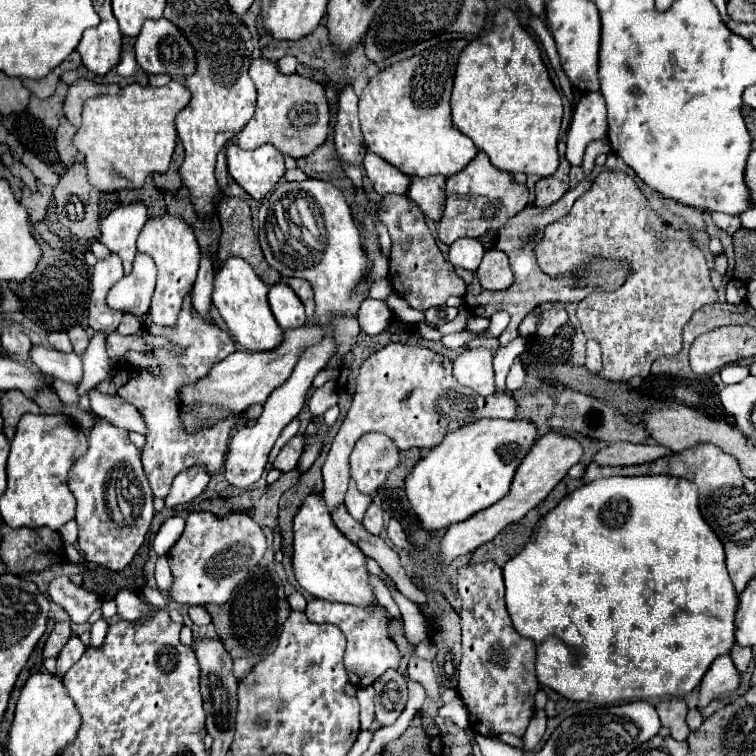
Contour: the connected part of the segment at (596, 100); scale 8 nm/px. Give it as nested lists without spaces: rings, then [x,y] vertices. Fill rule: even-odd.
[[[600,92],[584,94],[574,108],[572,122],[568,128],[566,160],[572,166],[580,166],[584,148],[592,140],[606,138],[606,130],[608,130],[608,126],[606,126],[606,104],[604,104],[602,94]]]

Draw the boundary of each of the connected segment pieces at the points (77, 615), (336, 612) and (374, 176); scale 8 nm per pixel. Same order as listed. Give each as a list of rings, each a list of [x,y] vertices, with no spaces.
[[[56,576],[48,584],[48,596],[52,602],[60,604],[72,622],[86,622],[88,616],[100,608],[100,598],[96,592],[88,592],[80,586],[74,586],[68,576]]]
[[[312,600],[306,606],[306,612],[310,622],[316,624],[334,624],[338,626],[346,640],[346,658],[344,658],[344,666],[348,672],[348,682],[364,688],[370,686],[380,674],[384,674],[384,670],[388,668],[398,668],[400,664],[400,654],[396,650],[396,644],[388,638],[388,614],[382,606],[376,606],[374,612],[370,610],[360,610],[358,606],[344,606],[344,604],[334,604],[334,602],[326,602],[326,600]]]
[[[368,152],[364,158],[364,170],[374,192],[380,196],[386,196],[386,194],[402,196],[410,188],[410,178],[406,174],[400,174],[396,168],[392,168],[392,164],[384,162],[372,152]]]

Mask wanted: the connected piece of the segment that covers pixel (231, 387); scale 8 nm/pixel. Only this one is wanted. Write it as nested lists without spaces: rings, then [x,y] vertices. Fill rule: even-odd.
[[[294,328],[294,330],[284,330],[284,342],[280,348],[272,352],[232,352],[224,360],[212,366],[206,378],[186,384],[178,390],[178,406],[180,406],[180,416],[184,430],[188,434],[194,434],[202,430],[204,426],[212,426],[214,422],[220,422],[222,418],[234,418],[242,410],[254,406],[254,404],[264,404],[266,398],[274,388],[284,384],[288,376],[292,374],[294,364],[298,362],[304,346],[316,342],[322,338],[320,328]]]

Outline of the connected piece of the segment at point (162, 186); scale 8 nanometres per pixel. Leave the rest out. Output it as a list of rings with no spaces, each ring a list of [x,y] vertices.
[[[174,164],[174,166],[170,166],[170,170],[168,172],[164,172],[164,174],[154,174],[154,184],[158,186],[158,190],[162,190],[162,192],[168,192],[168,190],[178,190],[180,186],[182,186],[182,182],[180,182],[180,176],[178,176],[178,168],[176,168],[178,164]]]

